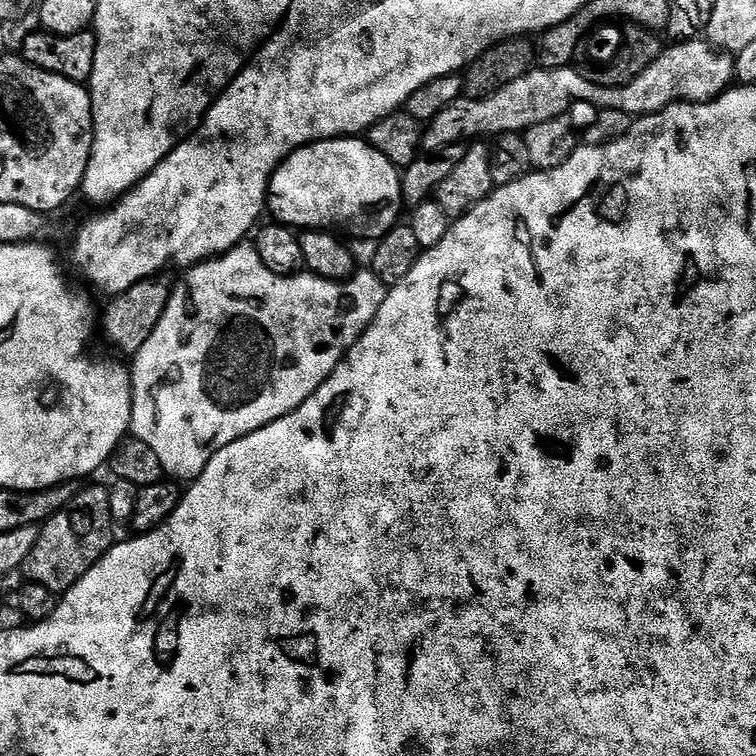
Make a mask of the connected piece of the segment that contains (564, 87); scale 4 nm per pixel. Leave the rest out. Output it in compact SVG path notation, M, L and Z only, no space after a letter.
M697 38L673 43L665 47L660 57L634 82L624 88L607 88L594 82L586 82L575 67L541 68L527 72L522 78L510 82L498 94L481 100L461 98L450 102L442 114L427 121L422 132L422 148L431 154L451 144L461 141L472 142L477 138L495 138L503 132L527 132L530 126L538 122L550 122L550 118L565 115L572 103L593 104L593 109L613 108L628 112L634 118L648 116L651 112L661 112L666 106L681 102L699 102L712 100L727 92L736 74L735 59L719 48L713 48L707 39Z

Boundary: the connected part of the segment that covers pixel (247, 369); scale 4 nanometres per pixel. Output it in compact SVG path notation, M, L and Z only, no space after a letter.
M245 242L237 244L223 256L213 256L195 266L189 267L184 276L184 281L178 283L172 289L172 297L158 322L154 326L154 334L146 338L146 346L138 350L138 354L131 361L132 373L132 426L131 435L137 436L162 462L162 470L165 477L176 482L191 482L199 478L202 470L230 442L238 442L246 434L254 434L262 430L266 425L272 424L278 418L290 414L306 398L310 398L330 378L330 374L344 361L344 355L356 345L356 340L370 326L370 322L378 314L386 295L386 286L370 270L357 270L348 280L327 280L321 276L311 274L297 274L295 276L279 276L270 270L262 262L255 243Z

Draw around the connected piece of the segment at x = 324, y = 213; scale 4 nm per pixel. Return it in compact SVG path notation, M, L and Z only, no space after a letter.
M337 138L335 140L320 140L316 144L310 144L306 148L299 148L292 155L286 156L281 162L279 168L272 173L272 180L268 184L268 198L266 201L267 211L272 212L271 219L279 222L293 230L340 230L336 228L345 228L348 232L353 232L356 236L365 236L371 242L378 242L389 232L390 229L397 227L400 216L400 208L402 209L402 201L404 195L400 189L401 169L394 167L390 162L390 158L382 158L382 154L378 154L378 150L374 150L364 138Z

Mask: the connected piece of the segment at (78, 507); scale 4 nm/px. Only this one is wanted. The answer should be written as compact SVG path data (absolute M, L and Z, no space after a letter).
M81 487L74 499L40 528L38 542L34 542L34 550L30 550L30 558L24 563L24 576L51 592L69 592L112 549L112 528L108 488Z

